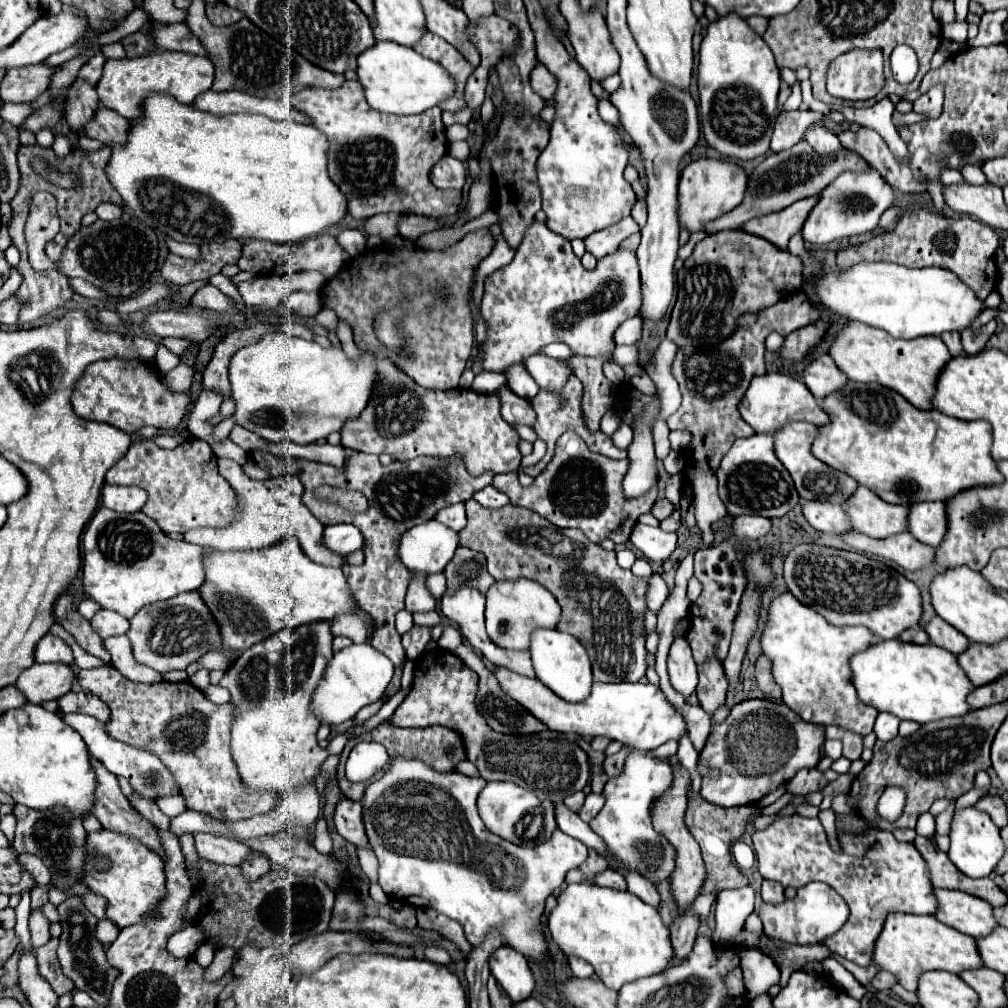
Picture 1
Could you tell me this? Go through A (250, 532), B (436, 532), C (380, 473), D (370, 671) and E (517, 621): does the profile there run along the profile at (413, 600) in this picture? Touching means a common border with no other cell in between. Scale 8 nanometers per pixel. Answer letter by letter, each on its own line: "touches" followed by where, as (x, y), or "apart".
A: apart
B: touches (419, 571)
C: touches (406, 589)
D: apart
E: apart

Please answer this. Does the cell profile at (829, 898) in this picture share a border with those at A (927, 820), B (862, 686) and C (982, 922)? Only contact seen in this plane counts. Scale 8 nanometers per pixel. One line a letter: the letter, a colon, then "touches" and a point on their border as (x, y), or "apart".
A: apart
B: apart
C: apart

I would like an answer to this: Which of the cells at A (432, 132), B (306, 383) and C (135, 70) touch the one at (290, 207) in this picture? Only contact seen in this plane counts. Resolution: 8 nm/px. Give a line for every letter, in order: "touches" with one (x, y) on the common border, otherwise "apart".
A: touches (327, 165)
B: apart
C: touches (161, 93)

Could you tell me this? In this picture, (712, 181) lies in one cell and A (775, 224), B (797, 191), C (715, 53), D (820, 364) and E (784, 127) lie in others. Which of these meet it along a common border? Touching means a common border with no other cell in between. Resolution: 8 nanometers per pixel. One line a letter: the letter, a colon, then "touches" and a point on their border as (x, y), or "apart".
A: apart
B: touches (731, 209)
C: touches (728, 158)
D: apart
E: apart

